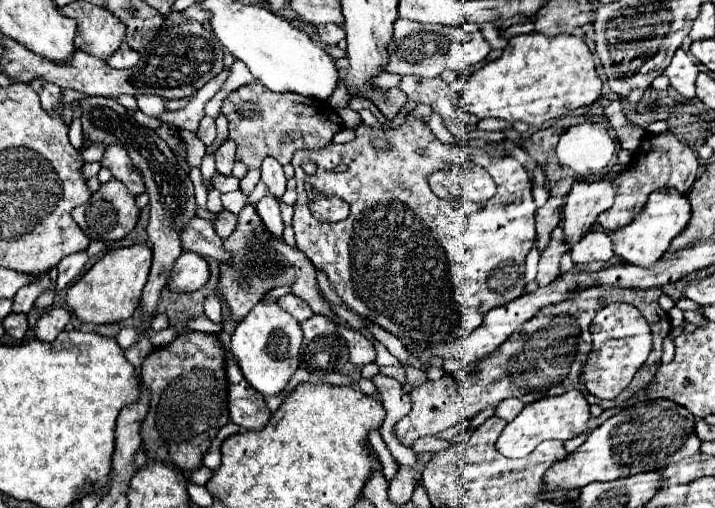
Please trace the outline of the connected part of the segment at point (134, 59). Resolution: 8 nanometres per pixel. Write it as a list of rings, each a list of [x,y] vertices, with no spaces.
[[[123,44],[119,48],[119,52],[115,52],[115,56],[111,56],[111,60],[107,60],[107,64],[111,68],[133,68],[139,62],[139,52],[127,48],[127,44]]]

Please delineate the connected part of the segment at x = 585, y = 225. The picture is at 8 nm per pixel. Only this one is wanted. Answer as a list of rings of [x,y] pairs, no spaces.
[[[611,178],[601,182],[575,182],[567,194],[567,204],[563,208],[563,230],[567,236],[567,246],[571,248],[581,240],[581,236],[597,222],[597,216],[613,206],[615,184]]]

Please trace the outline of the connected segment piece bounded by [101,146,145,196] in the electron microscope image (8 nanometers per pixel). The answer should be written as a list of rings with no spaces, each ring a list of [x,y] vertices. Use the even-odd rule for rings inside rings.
[[[109,146],[105,150],[105,156],[101,160],[101,166],[107,166],[111,172],[113,172],[113,178],[121,180],[129,192],[133,196],[139,196],[143,190],[145,190],[145,184],[143,184],[143,176],[141,172],[135,168],[135,164],[131,162],[129,154],[125,152],[125,148],[119,148],[119,146]]]

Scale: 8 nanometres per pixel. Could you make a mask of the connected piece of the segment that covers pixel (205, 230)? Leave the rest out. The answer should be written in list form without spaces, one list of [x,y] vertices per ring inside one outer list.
[[[195,218],[183,232],[183,248],[209,256],[219,264],[231,264],[231,252],[223,248],[223,240],[217,236],[215,226],[205,218]]]

